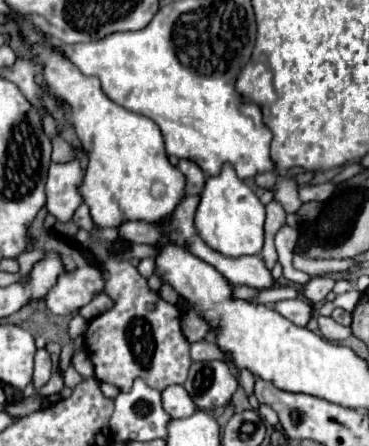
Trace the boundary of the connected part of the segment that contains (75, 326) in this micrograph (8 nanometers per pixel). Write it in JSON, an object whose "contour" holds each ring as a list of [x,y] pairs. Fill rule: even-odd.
{"contour":[[[75,314],[73,316],[73,320],[69,322],[69,334],[71,334],[71,338],[77,338],[77,336],[83,336],[85,334],[85,330],[87,330],[87,320],[81,316],[81,314]]]}

